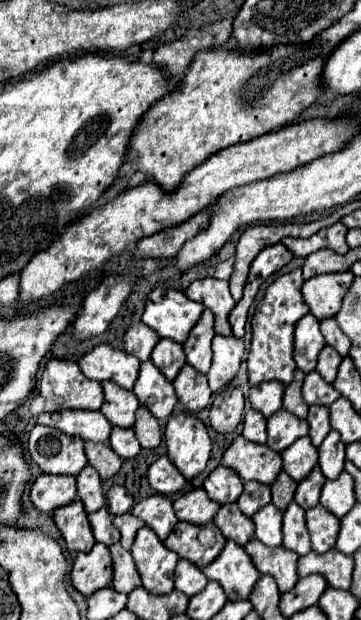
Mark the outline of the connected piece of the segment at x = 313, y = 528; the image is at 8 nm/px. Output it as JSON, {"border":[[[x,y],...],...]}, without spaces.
{"border":[[[321,504],[307,510],[305,518],[307,518],[307,530],[311,536],[313,552],[323,554],[331,550],[339,534],[339,518],[331,516],[331,512],[327,512]]]}

